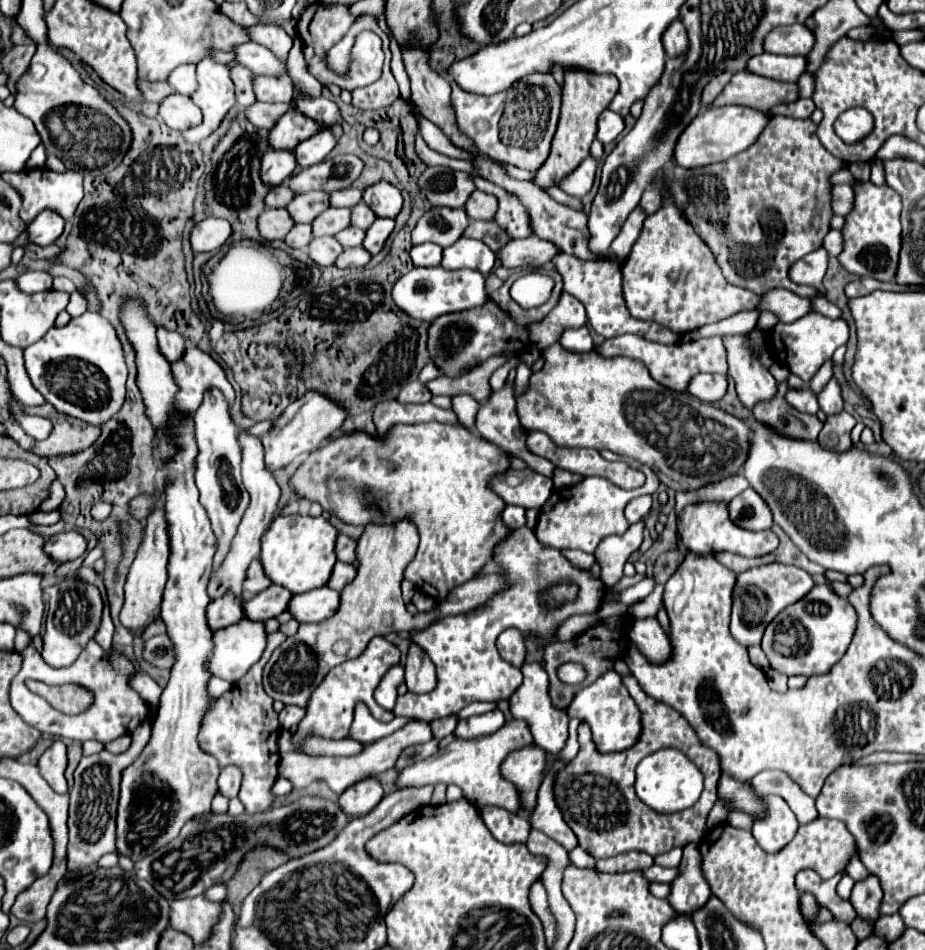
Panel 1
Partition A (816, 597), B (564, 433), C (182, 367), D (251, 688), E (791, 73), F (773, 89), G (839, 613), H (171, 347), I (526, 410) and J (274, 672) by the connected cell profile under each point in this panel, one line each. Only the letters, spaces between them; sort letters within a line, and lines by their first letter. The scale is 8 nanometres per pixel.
A G
B I
C
D
E
F
H
J

